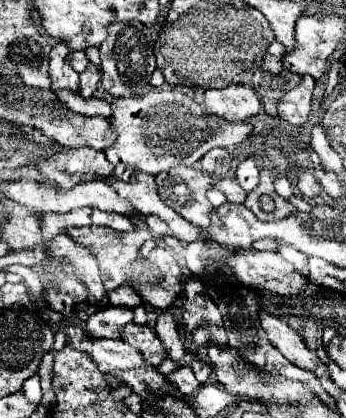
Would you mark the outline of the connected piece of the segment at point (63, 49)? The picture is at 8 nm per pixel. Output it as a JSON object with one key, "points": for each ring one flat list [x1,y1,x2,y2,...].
{"points":[[55,44,49,60,49,78,51,90,69,90,79,92,79,74,69,68,69,48,65,44]]}

